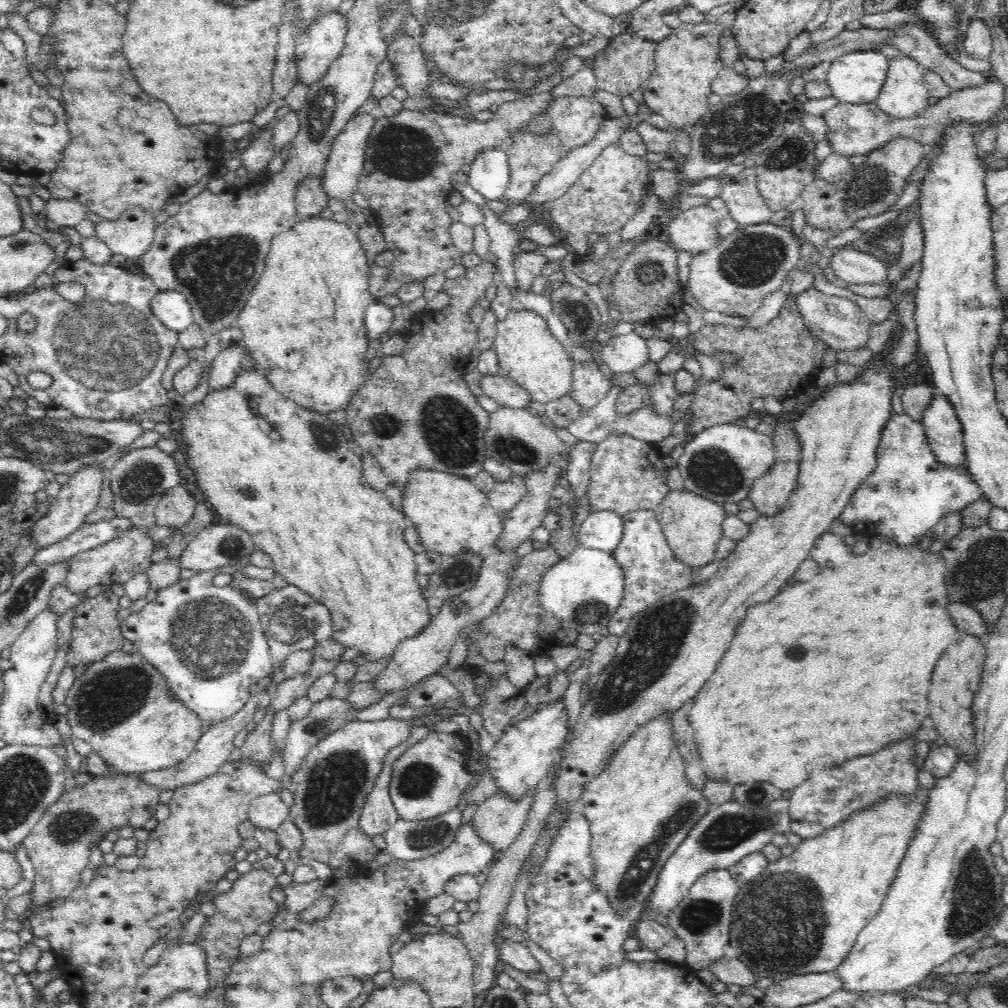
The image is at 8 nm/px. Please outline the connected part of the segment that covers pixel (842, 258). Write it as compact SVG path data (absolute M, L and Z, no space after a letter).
M856 249L836 250L830 262L836 278L846 284L878 284L889 276L882 260Z

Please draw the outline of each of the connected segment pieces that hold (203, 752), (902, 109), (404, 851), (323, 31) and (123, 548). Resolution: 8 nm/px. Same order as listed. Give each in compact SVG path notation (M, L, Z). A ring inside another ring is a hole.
M258 691L254 695L250 695L248 704L244 706L244 710L236 715L235 719L228 720L220 727L210 728L198 740L196 749L192 755L184 760L183 763L176 764L172 767L164 767L160 770L145 772L139 775L140 779L146 785L154 786L162 790L176 790L177 788L191 785L218 772L218 769L229 762L230 753L235 749L234 738L238 732L245 730L245 727L255 718L256 714L261 710L266 710L273 700L273 695L269 691Z
M907 53L888 58L888 72L875 100L889 115L916 116L928 106L928 89L923 68Z
M458 808L432 820L408 821L399 819L383 834L387 844L385 851L389 852L392 858L400 860L418 860L431 857L452 844L458 829L462 826L461 819L462 814Z
M339 11L330 13L319 22L312 23L302 35L295 40L294 61L296 61L296 81L300 81L306 87L314 87L318 84L331 64L340 56L345 45L345 29L347 21Z
M132 527L118 533L114 540L101 544L99 547L82 551L71 558L67 582L64 584L73 595L86 594L92 586L124 584L137 574L144 573L152 564L154 546L152 539L148 537L146 529Z

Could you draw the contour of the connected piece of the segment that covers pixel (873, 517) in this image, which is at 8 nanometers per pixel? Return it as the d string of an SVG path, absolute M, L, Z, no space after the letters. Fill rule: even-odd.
M892 413L877 448L877 465L862 484L853 492L839 518L850 526L854 537L888 536L896 544L916 544L925 541L929 530L952 510L963 510L969 504L983 499L984 494L970 475L965 464L942 464L932 452L925 435L925 426L908 414Z

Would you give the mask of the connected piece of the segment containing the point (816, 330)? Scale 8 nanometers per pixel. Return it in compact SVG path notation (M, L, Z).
M815 287L802 291L794 297L807 330L827 346L838 350L867 347L872 321L855 301L836 295L828 295Z

